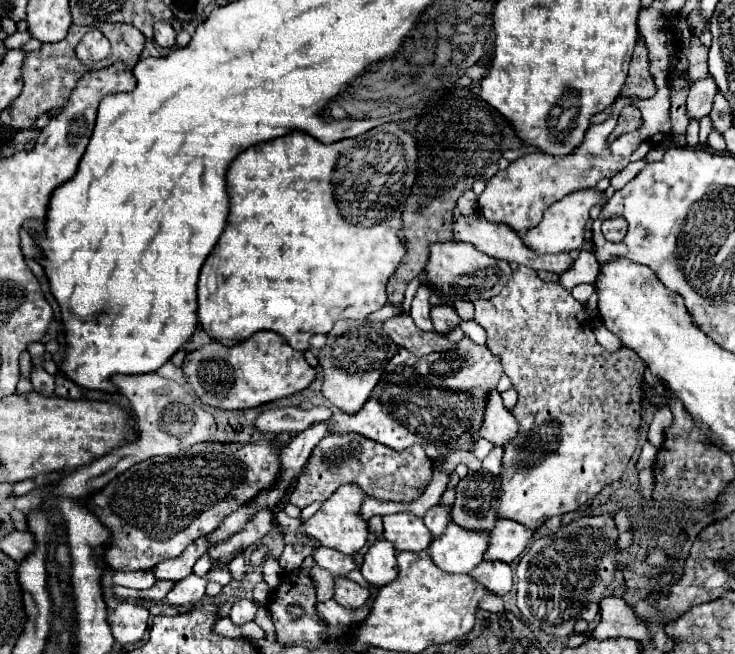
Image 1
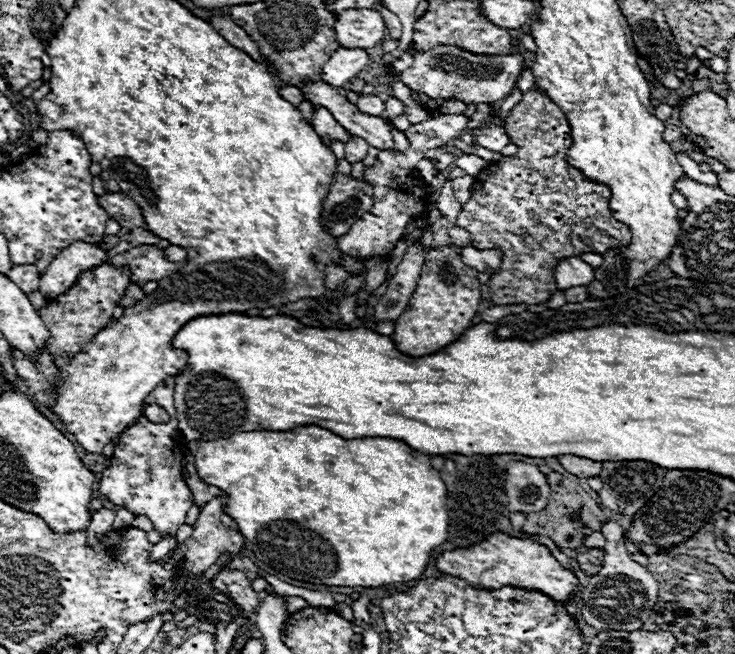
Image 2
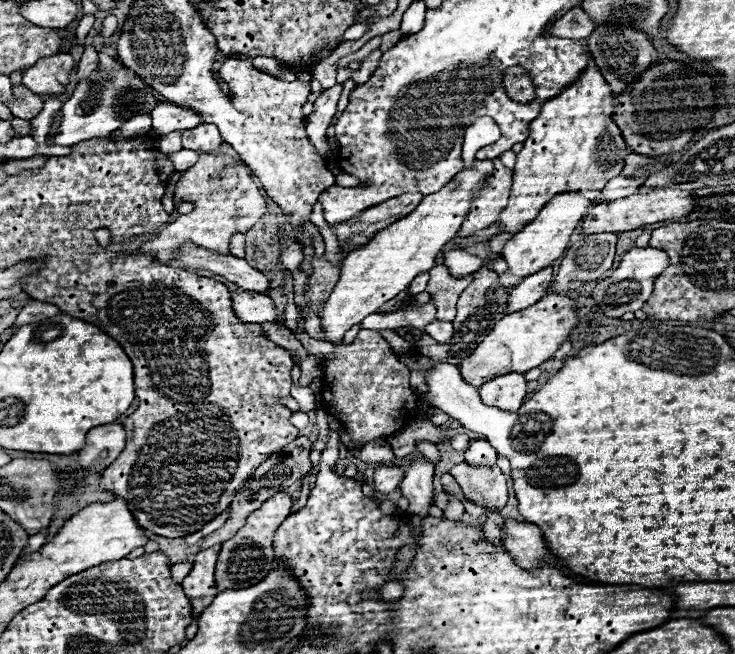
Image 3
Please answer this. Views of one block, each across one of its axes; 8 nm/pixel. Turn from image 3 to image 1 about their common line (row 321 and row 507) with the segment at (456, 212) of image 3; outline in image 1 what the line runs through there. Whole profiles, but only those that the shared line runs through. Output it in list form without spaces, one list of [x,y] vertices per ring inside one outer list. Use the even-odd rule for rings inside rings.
[[[356,484],[340,486],[322,504],[322,508],[302,524],[302,534],[308,534],[314,540],[318,540],[322,546],[334,548],[342,554],[356,554],[366,544],[366,538],[368,538],[368,526],[360,514],[362,502],[364,502],[364,490],[360,486],[356,486]]]

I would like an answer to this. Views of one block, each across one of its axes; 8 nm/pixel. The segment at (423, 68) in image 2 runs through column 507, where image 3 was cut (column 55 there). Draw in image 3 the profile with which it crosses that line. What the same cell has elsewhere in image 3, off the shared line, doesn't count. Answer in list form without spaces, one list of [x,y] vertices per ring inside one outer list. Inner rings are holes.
[[[70,54],[40,58],[40,62],[24,70],[22,84],[34,94],[62,96],[70,82],[72,70],[74,70],[74,58]]]

